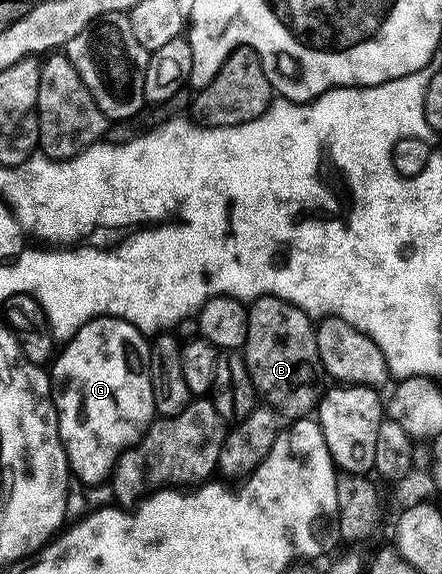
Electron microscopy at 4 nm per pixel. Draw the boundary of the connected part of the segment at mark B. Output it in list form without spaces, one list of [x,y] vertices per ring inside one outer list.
[[[261,295],[248,307],[246,341],[242,348],[246,369],[257,396],[281,416],[295,421],[317,410],[322,398],[322,368],[313,320],[301,307],[276,295]]]

